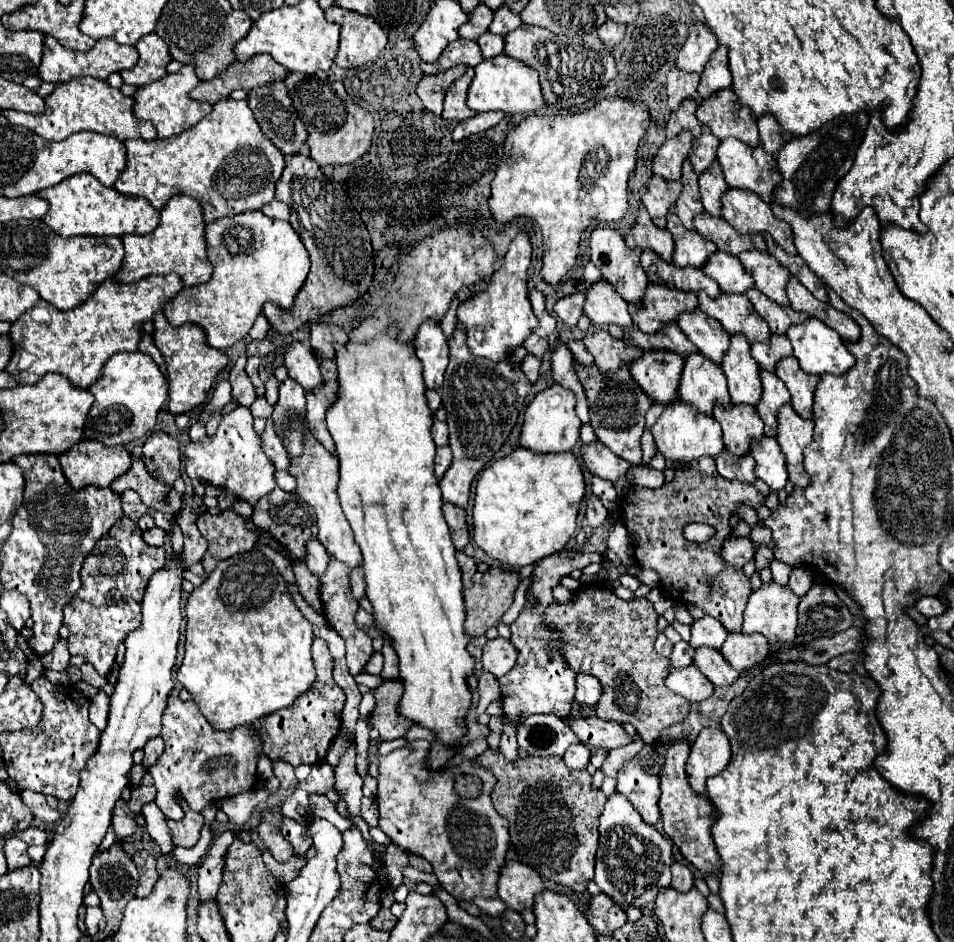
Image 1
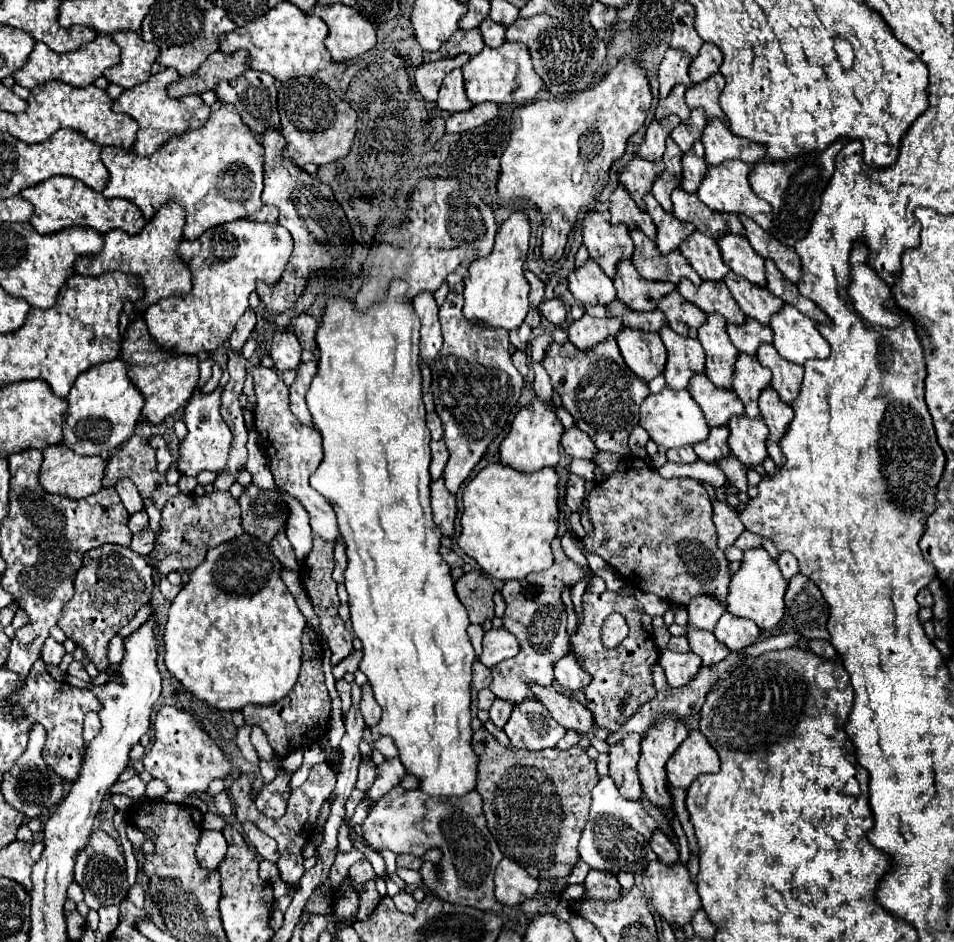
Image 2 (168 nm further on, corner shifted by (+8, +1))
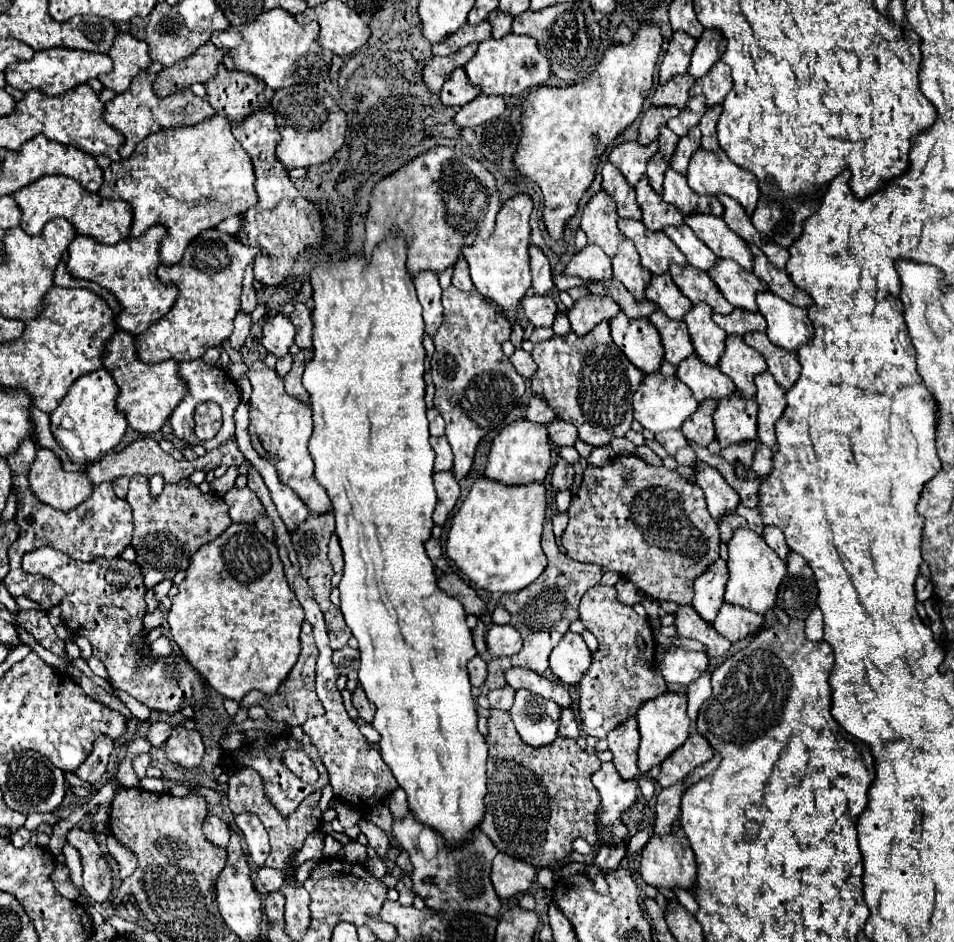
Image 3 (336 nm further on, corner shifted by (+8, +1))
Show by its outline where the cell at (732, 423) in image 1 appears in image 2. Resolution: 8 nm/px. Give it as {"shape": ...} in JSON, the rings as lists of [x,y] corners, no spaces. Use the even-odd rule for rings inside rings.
{"shape":[[[704,373],[692,375],[688,383],[688,391],[700,405],[710,427],[726,425],[732,415],[744,413],[742,401],[736,397],[736,393],[732,389],[720,389],[712,385],[712,381],[708,381]]]}

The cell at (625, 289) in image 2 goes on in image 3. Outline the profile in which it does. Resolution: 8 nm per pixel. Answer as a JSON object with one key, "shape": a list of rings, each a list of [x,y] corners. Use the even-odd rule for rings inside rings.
{"shape":[[[624,241],[618,245],[618,253],[612,259],[612,269],[614,269],[614,277],[638,299],[644,301],[646,295],[646,285],[652,279],[652,273],[648,273],[648,269],[640,267],[640,259],[638,253],[632,245],[632,241]]]}

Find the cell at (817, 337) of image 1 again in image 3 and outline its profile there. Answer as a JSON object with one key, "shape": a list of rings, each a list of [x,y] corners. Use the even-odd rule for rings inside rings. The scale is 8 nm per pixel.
{"shape":[[[770,291],[758,293],[756,303],[768,321],[766,335],[776,347],[784,351],[798,351],[800,345],[814,337],[814,327],[806,309],[790,305]]]}

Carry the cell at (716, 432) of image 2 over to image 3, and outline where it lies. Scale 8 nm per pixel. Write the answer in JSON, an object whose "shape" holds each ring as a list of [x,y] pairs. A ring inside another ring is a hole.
{"shape":[[[704,401],[696,409],[696,413],[684,423],[682,433],[688,443],[696,443],[700,447],[708,447],[714,441],[714,411],[716,401]]]}

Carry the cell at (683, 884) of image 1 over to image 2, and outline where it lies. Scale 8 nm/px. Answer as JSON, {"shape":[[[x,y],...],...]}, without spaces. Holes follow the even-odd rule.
{"shape":[[[654,829],[654,833],[652,833],[652,851],[664,863],[676,863],[676,859],[678,859],[678,847],[660,829]]]}

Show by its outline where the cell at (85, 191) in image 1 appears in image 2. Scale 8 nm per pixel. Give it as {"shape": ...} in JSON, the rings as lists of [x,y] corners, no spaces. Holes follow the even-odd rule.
{"shape":[[[56,175],[52,179],[46,179],[34,187],[20,191],[20,197],[24,197],[28,203],[32,203],[34,213],[30,217],[30,225],[38,233],[44,233],[44,235],[56,233],[70,225],[92,227],[98,233],[106,233],[108,229],[122,229],[128,235],[136,235],[146,225],[140,209],[136,205],[132,205],[132,201],[106,199],[102,193],[88,189],[88,185],[84,185],[80,179],[74,179],[74,177],[64,177],[64,175],[58,177]]]}

